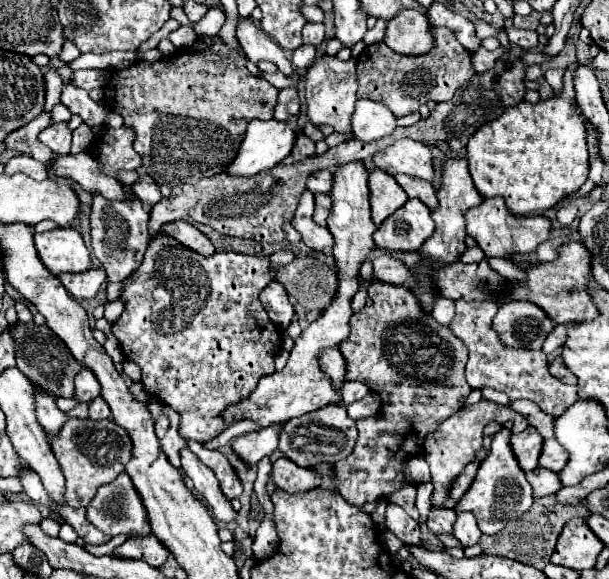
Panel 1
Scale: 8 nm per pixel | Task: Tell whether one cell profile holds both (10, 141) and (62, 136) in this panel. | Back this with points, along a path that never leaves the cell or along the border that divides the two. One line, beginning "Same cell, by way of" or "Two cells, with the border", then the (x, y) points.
Two cells, with the border (53, 123), (53, 125), (46, 127), (38, 135), (38, 139), (46, 147), (49, 147), (53, 153)

